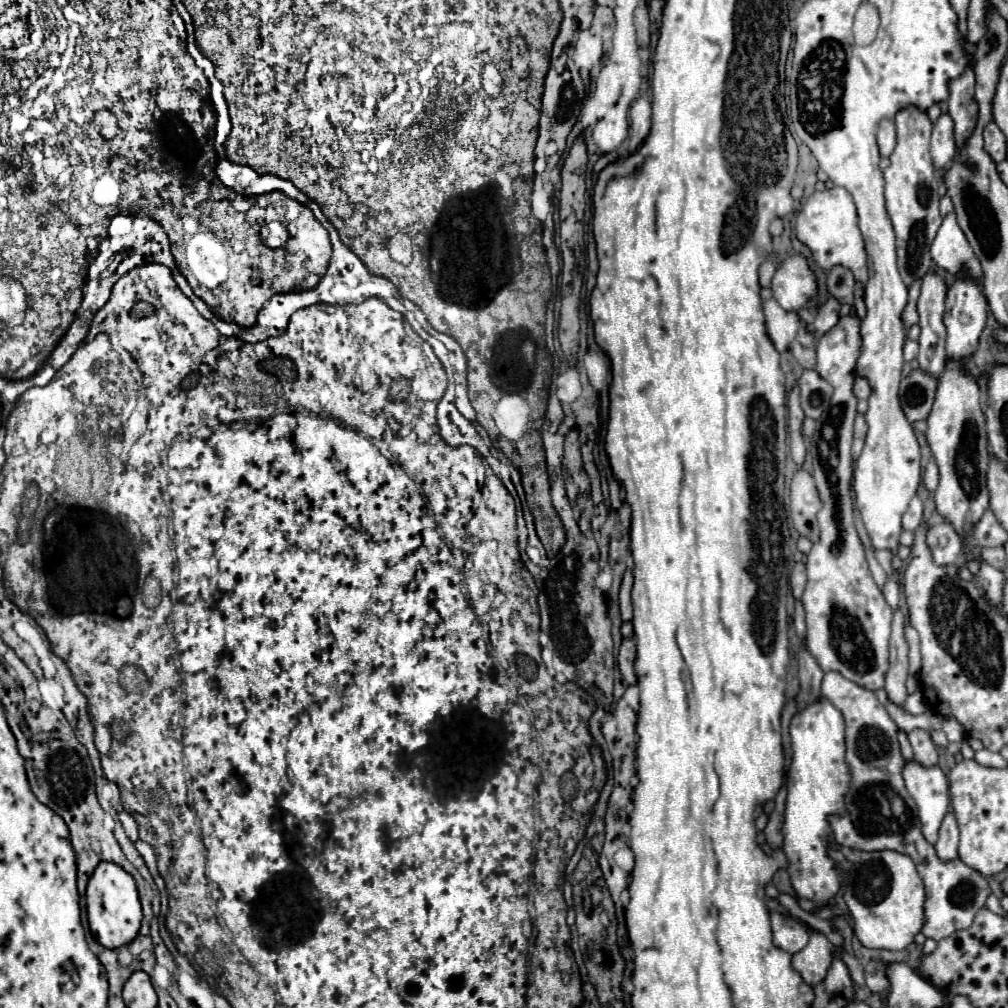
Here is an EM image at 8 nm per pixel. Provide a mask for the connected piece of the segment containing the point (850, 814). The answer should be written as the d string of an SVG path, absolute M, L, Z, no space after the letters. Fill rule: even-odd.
M827 672L821 684L821 696L833 702L845 718L845 740L847 740L847 764L853 774L851 790L845 796L847 814L845 816L833 816L829 818L833 834L837 844L849 846L855 850L895 850L901 854L909 854L917 866L919 876L925 882L925 926L923 934L933 940L949 938L949 934L957 930L967 930L973 924L973 918L981 908L985 908L987 898L991 896L989 880L965 866L959 858L943 862L935 846L925 842L925 836L921 834L921 824L917 818L917 806L907 792L901 768L905 764L899 744L897 744L897 726L887 714L887 710L875 700L875 696L869 696L869 690L857 686L855 682L849 682L837 672ZM891 788L903 802L905 812L901 816L895 816L889 802L889 792L883 792Z

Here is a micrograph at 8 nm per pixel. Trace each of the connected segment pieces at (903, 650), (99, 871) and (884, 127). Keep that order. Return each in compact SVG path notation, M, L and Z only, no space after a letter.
M901 608L895 610L893 616L893 632L891 632L891 658L889 658L889 672L885 678L885 690L889 700L903 706L907 700L905 680L909 674L909 644L905 640L905 614Z
M99 862L87 882L87 920L95 940L105 948L119 948L129 944L141 926L141 902L135 880L129 872L113 862Z
M881 120L879 132L877 132L877 144L881 156L889 156L895 148L895 124L893 120Z

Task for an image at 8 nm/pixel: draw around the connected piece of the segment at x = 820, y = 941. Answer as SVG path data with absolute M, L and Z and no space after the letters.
M819 932L811 934L809 944L801 952L793 954L793 968L809 986L817 986L825 980L831 962L833 962L831 942Z

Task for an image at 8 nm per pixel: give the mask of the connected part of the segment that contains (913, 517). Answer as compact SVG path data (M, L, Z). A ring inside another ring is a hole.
M913 496L905 516L903 516L903 530L915 530L919 526L919 522L923 520L923 502L919 500L919 496Z

